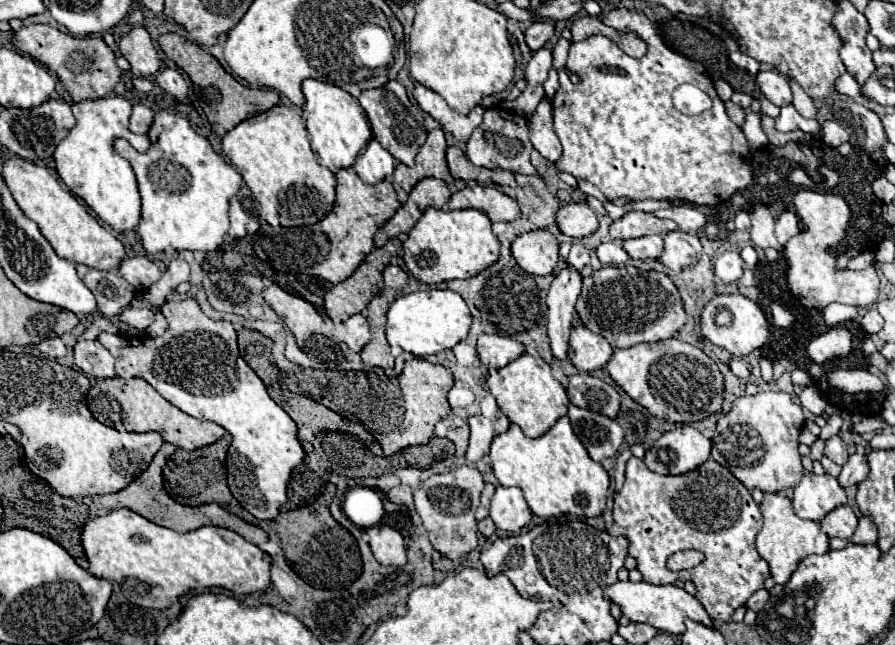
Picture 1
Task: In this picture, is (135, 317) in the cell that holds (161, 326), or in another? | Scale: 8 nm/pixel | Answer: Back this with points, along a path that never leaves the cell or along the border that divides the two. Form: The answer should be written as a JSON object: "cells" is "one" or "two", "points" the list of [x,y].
{"cells":"two","points":[[144,331],[149,326],[151,326],[151,324],[153,324],[155,320],[155,312]]}

